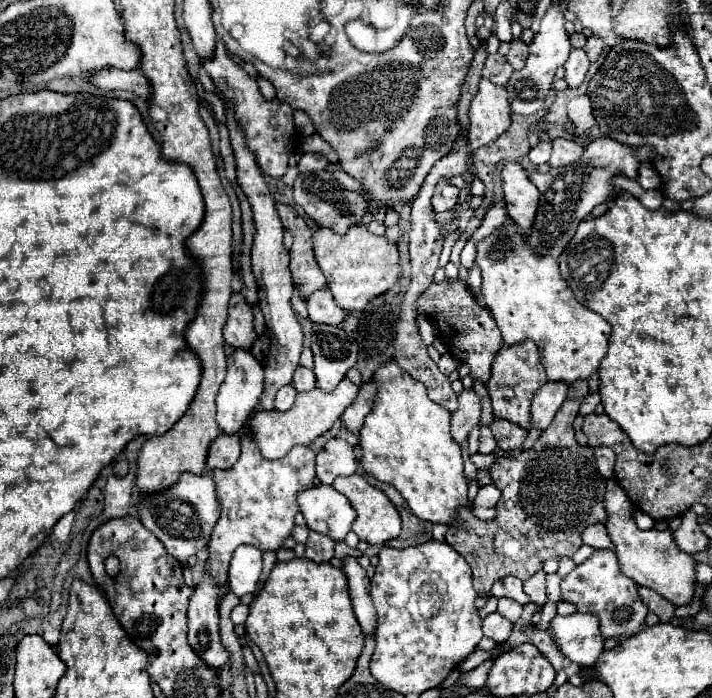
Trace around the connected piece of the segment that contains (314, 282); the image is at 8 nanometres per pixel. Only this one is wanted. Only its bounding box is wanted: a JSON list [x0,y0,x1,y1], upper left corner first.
[278,203,326,301]

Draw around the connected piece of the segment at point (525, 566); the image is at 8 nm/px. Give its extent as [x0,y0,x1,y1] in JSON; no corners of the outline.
[446,399,606,597]

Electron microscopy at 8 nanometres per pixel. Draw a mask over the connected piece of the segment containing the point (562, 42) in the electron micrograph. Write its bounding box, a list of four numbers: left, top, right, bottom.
[506,1,570,115]

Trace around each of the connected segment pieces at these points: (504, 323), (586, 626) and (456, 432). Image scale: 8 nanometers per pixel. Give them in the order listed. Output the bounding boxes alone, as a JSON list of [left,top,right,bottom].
[[476,225,612,385],[550,615,604,665],[452,389,482,443]]

